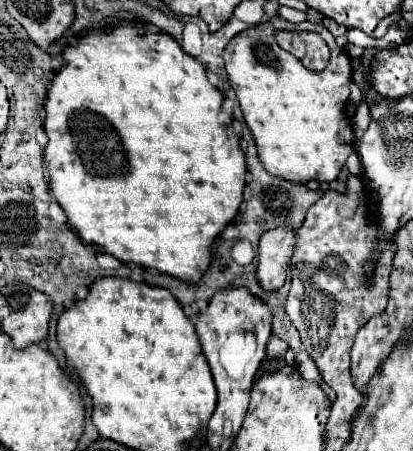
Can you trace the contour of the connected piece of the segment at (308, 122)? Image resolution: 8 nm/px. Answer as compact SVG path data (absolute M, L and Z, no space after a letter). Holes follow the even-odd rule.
M275 16L261 26L251 26L233 36L223 58L265 170L293 184L307 184L309 180L333 182L353 152L355 136L351 118L347 120L345 114L349 100L347 80L351 82L353 74L351 58L345 48L335 44L331 32L323 24L291 24ZM275 30L313 30L321 38L327 38L327 46L331 48L329 66L323 72L307 70L295 56L277 46Z

